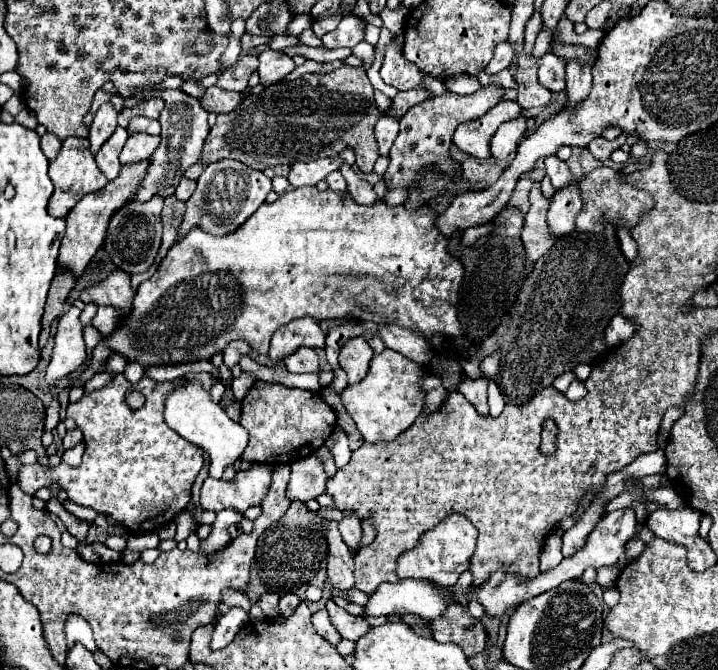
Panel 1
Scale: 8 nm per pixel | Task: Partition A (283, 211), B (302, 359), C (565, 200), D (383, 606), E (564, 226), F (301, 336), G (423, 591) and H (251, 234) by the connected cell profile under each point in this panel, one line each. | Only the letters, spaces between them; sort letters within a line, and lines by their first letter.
A H
B
C E
D G
F

